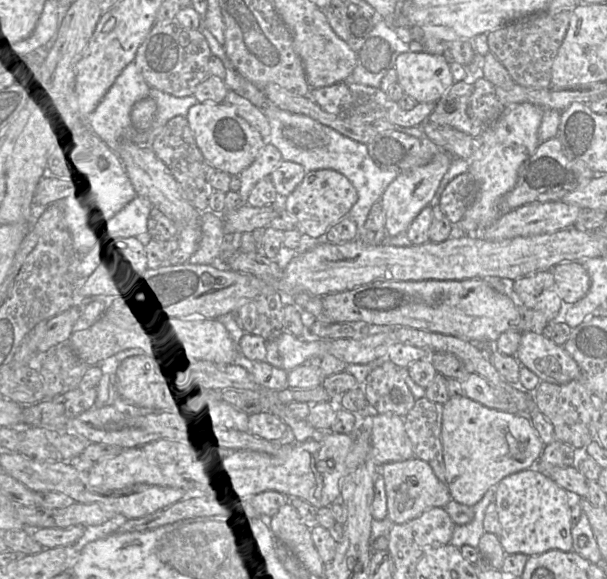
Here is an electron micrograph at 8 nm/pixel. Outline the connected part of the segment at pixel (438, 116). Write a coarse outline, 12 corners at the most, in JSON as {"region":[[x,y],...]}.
{"region":[[474,78],[454,82],[427,121],[473,138],[484,129],[467,115]]}

